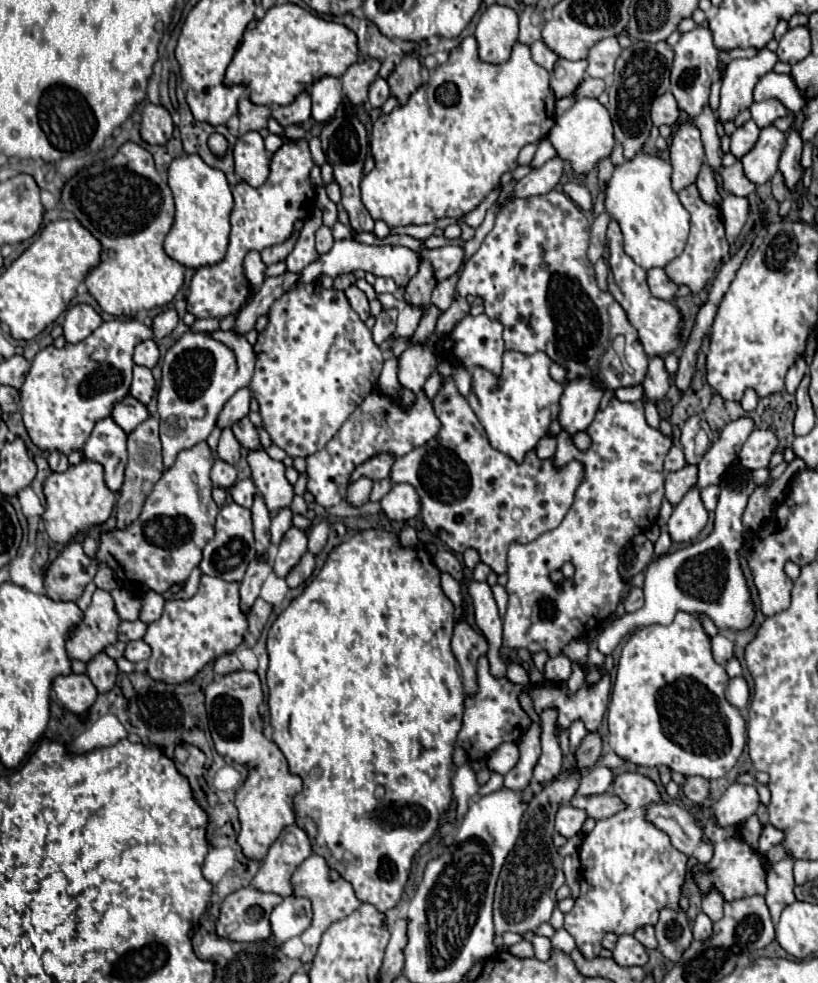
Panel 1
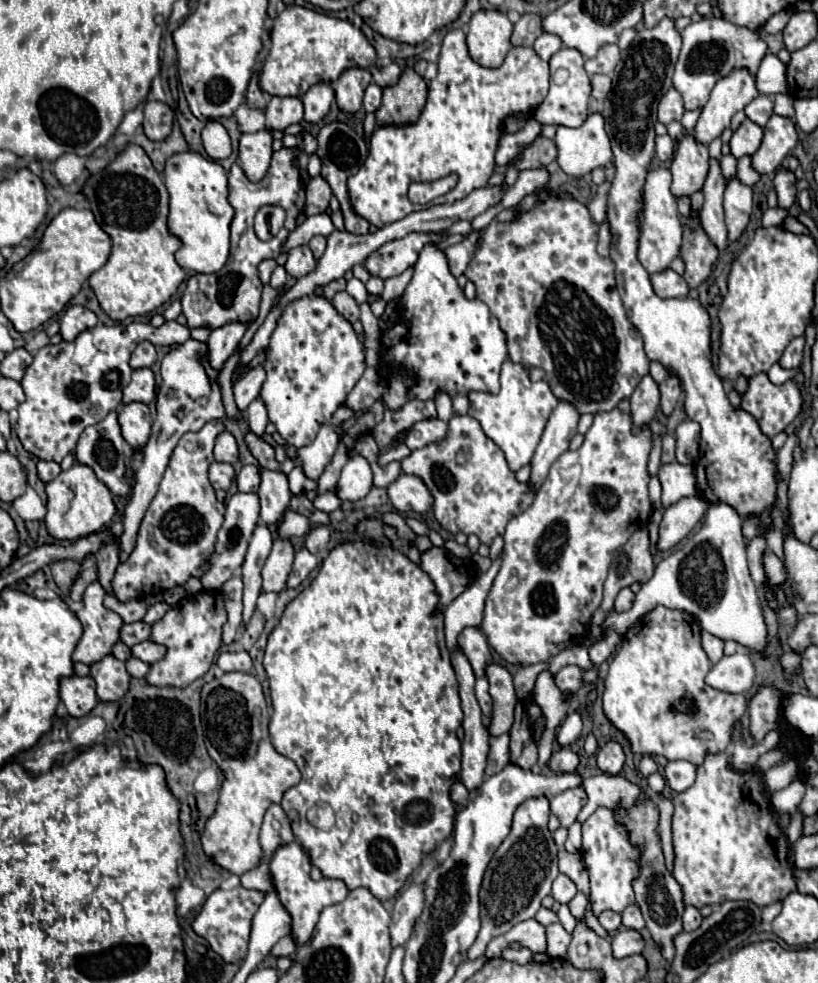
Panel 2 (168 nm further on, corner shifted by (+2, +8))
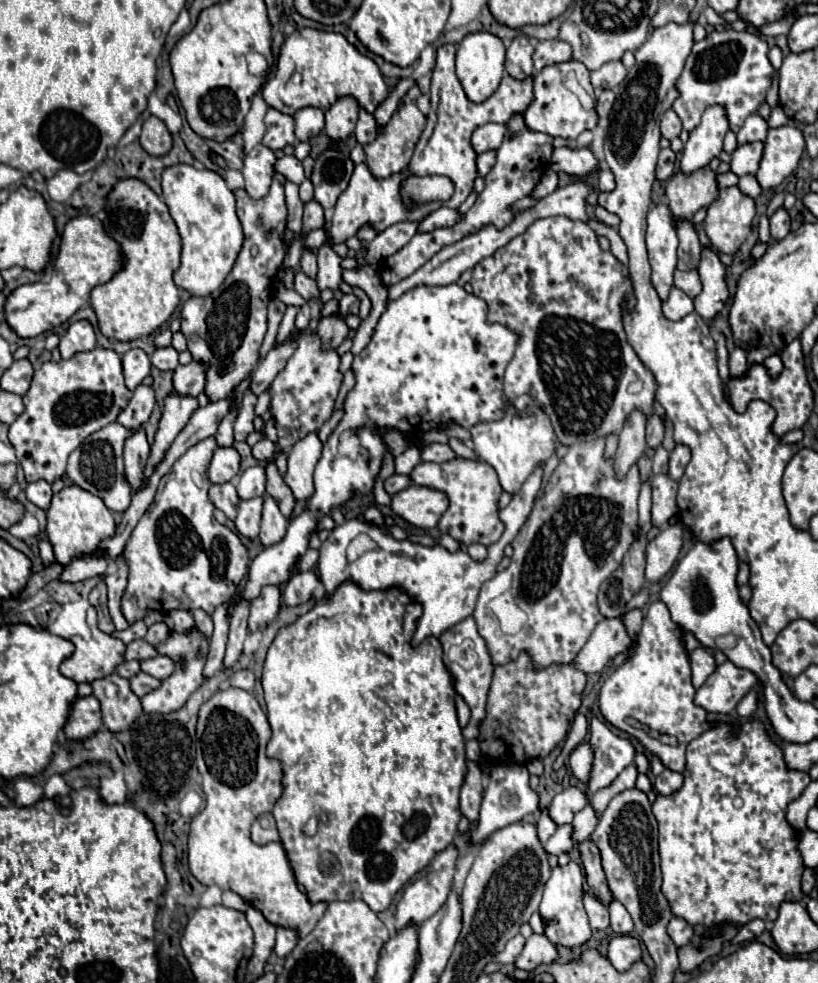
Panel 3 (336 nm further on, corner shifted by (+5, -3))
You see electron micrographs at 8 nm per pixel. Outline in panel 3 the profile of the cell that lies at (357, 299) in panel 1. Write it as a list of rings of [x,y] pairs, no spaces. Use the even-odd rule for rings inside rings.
[[[332,316],[322,318],[318,324],[318,336],[322,340],[322,350],[336,350],[348,336],[348,326],[344,320]]]

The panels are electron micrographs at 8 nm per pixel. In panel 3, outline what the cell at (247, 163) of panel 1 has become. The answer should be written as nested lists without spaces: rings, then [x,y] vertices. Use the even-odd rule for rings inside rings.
[[[256,144],[244,158],[244,180],[246,186],[244,190],[252,196],[252,198],[264,198],[270,190],[270,182],[274,176],[274,164],[276,164],[276,156],[270,148],[266,148],[264,144]]]

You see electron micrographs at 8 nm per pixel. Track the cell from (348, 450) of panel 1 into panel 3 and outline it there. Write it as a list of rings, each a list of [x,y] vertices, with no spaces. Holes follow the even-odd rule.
[[[428,444],[422,448],[422,460],[424,462],[436,462],[436,464],[442,464],[442,462],[450,462],[458,458],[452,448],[448,444]]]

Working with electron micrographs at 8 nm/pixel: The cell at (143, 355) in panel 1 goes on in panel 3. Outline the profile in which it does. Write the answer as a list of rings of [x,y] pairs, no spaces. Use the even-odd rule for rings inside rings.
[[[138,348],[122,354],[122,372],[124,372],[126,388],[134,390],[150,374],[148,356],[142,350],[138,350]]]

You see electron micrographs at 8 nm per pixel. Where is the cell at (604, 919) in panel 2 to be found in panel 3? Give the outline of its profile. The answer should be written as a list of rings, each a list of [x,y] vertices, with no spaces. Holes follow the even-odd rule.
[[[592,892],[584,894],[584,908],[588,912],[588,918],[590,918],[590,924],[594,930],[602,930],[602,928],[610,926],[606,904],[602,904]]]

